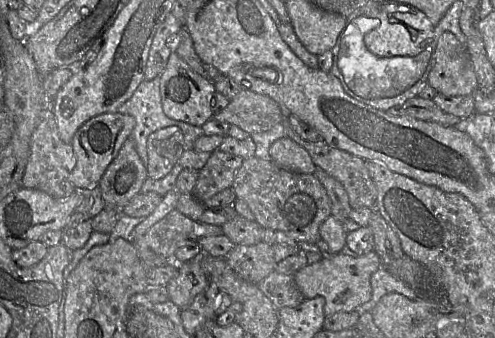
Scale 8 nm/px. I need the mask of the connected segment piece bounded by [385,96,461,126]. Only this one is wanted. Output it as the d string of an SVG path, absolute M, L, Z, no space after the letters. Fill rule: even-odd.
M419 96L408 99L385 111L393 116L410 116L423 121L431 121L443 126L456 126L460 118L444 112L433 101Z

